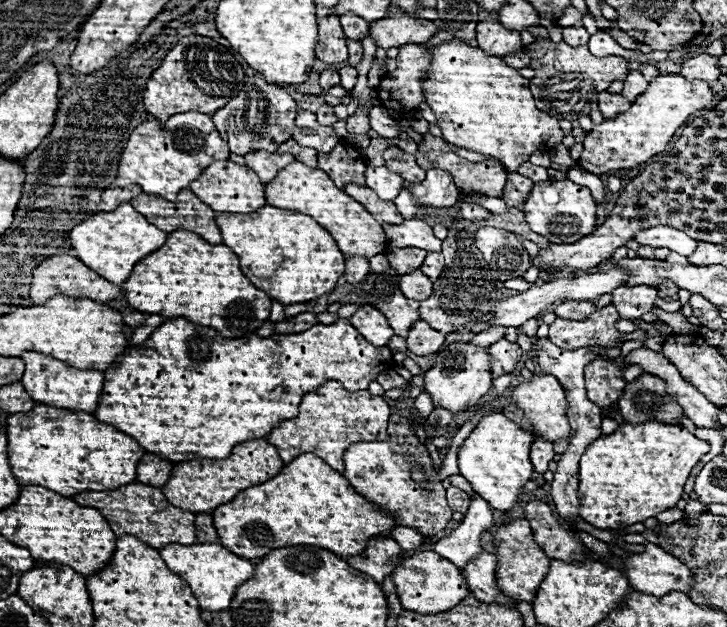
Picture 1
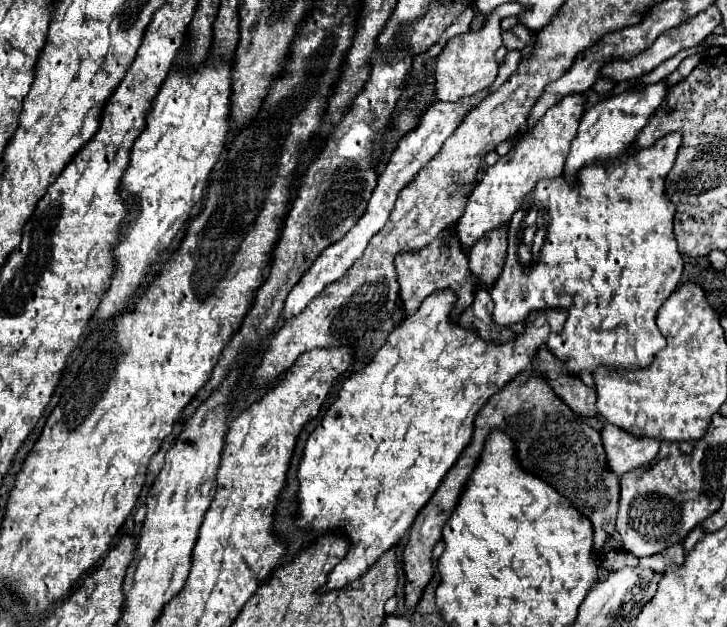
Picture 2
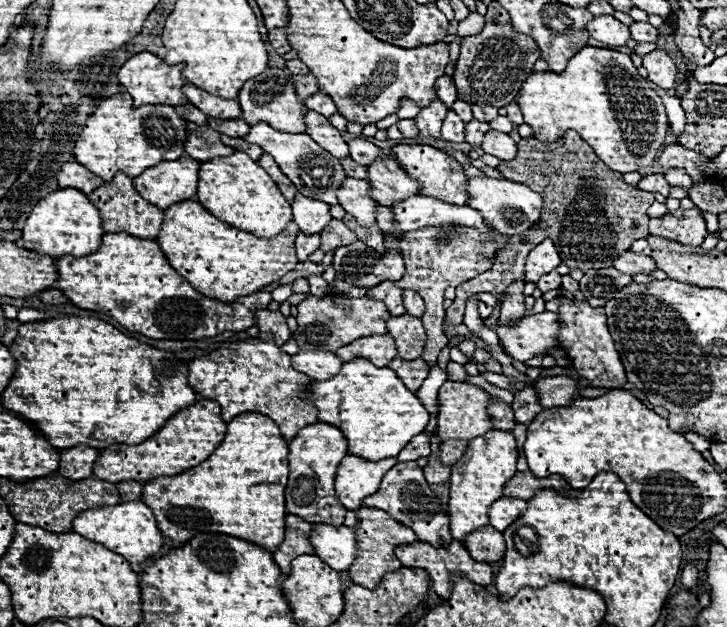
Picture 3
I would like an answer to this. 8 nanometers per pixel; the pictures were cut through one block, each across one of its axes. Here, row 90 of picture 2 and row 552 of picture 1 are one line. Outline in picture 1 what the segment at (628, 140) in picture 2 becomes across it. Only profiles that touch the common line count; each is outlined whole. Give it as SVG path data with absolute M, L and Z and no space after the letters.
M644 542L644 552L620 558L620 570L636 592L664 596L672 590L688 592L692 588L690 570L678 558L652 542Z

